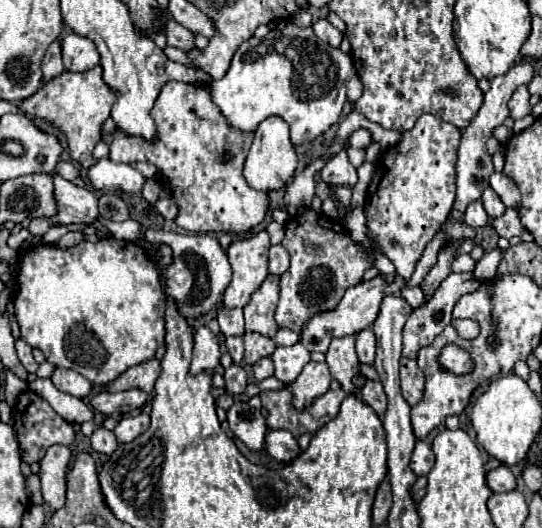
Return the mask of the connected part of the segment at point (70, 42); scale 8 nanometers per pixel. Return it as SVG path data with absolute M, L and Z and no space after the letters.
M72 32L62 40L62 60L66 70L86 72L100 64L100 54L92 40Z

